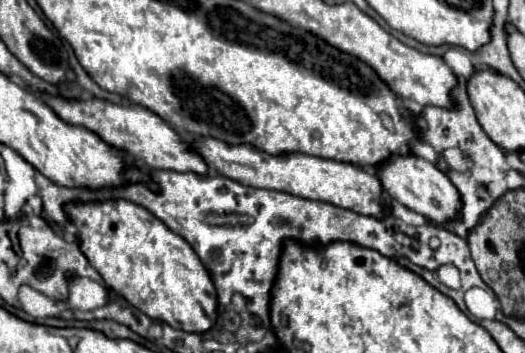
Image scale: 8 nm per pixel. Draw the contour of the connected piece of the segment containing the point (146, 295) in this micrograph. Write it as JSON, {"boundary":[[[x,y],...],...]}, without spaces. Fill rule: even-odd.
{"boundary":[[[118,199],[106,203],[70,203],[66,205],[66,213],[70,221],[78,227],[78,239],[90,265],[102,275],[104,283],[114,293],[122,295],[130,305],[146,313],[150,319],[164,321],[174,329],[186,333],[206,333],[216,325],[218,295],[208,269],[202,265],[194,249],[180,235],[166,229],[166,225],[160,219],[156,219],[148,209]]]}

